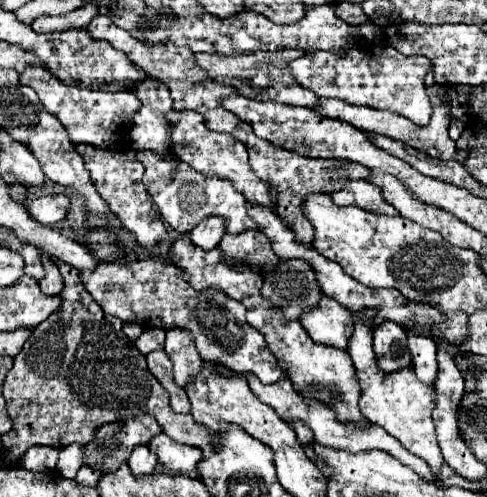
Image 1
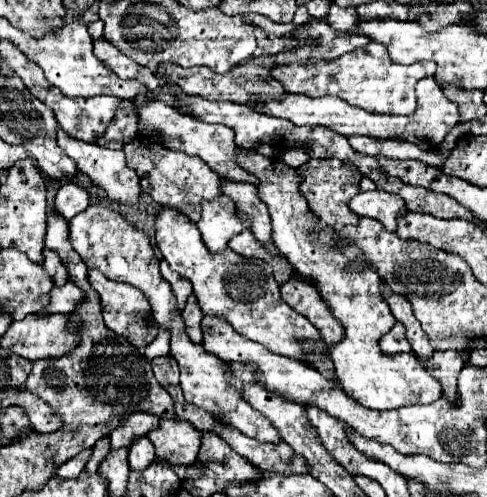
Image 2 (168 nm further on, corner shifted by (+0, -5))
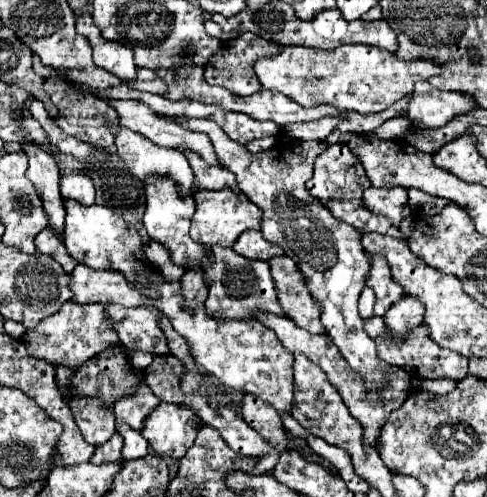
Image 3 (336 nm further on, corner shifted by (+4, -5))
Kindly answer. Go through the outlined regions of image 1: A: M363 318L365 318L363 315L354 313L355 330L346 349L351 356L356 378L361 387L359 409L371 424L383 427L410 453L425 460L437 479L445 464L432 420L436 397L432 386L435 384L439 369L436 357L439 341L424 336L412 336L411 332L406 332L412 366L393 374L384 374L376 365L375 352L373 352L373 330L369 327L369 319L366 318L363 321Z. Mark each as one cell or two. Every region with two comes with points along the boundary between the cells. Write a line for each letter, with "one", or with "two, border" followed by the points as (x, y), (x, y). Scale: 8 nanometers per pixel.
A: two, border (412, 366), (411, 368), (416, 378), (420, 382), (431, 386)

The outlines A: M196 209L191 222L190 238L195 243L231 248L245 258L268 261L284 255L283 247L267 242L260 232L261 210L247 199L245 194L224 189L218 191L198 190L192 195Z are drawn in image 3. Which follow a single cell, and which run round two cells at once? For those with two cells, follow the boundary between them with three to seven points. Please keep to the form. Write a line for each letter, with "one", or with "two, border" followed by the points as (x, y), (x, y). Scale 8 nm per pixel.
A: two, border (259, 230), (247, 229), (237, 238), (233, 246)

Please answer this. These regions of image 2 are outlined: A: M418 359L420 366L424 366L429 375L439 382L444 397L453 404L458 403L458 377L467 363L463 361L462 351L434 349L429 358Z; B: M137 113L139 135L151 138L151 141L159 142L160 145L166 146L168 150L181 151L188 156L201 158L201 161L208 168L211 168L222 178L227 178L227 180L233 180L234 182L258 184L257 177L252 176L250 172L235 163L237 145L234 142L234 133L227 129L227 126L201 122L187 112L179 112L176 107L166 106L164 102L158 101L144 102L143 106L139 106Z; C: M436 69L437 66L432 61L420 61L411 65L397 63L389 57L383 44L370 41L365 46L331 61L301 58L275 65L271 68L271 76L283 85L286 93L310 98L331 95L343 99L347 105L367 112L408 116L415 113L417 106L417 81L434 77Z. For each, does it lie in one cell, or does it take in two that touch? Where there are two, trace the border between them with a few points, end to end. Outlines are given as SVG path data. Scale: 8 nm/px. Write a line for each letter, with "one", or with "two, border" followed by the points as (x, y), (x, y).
A: one
B: one
C: one

